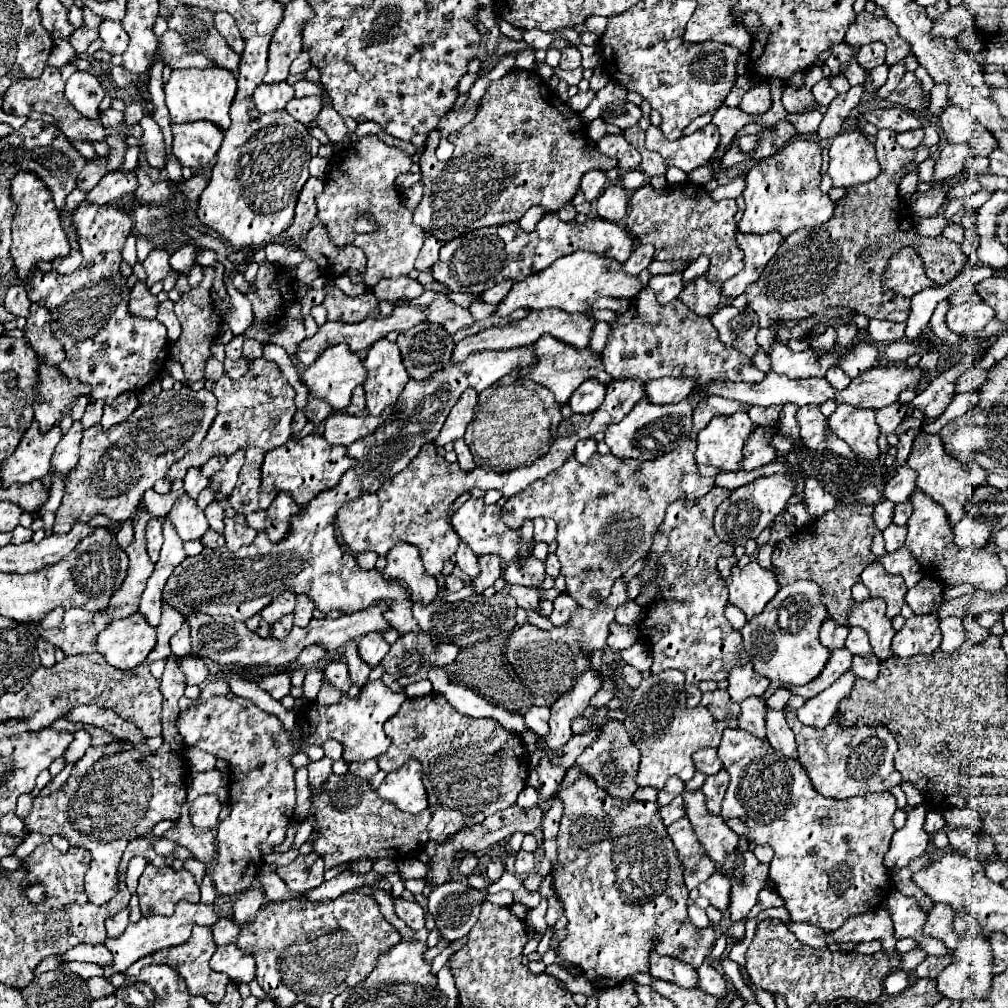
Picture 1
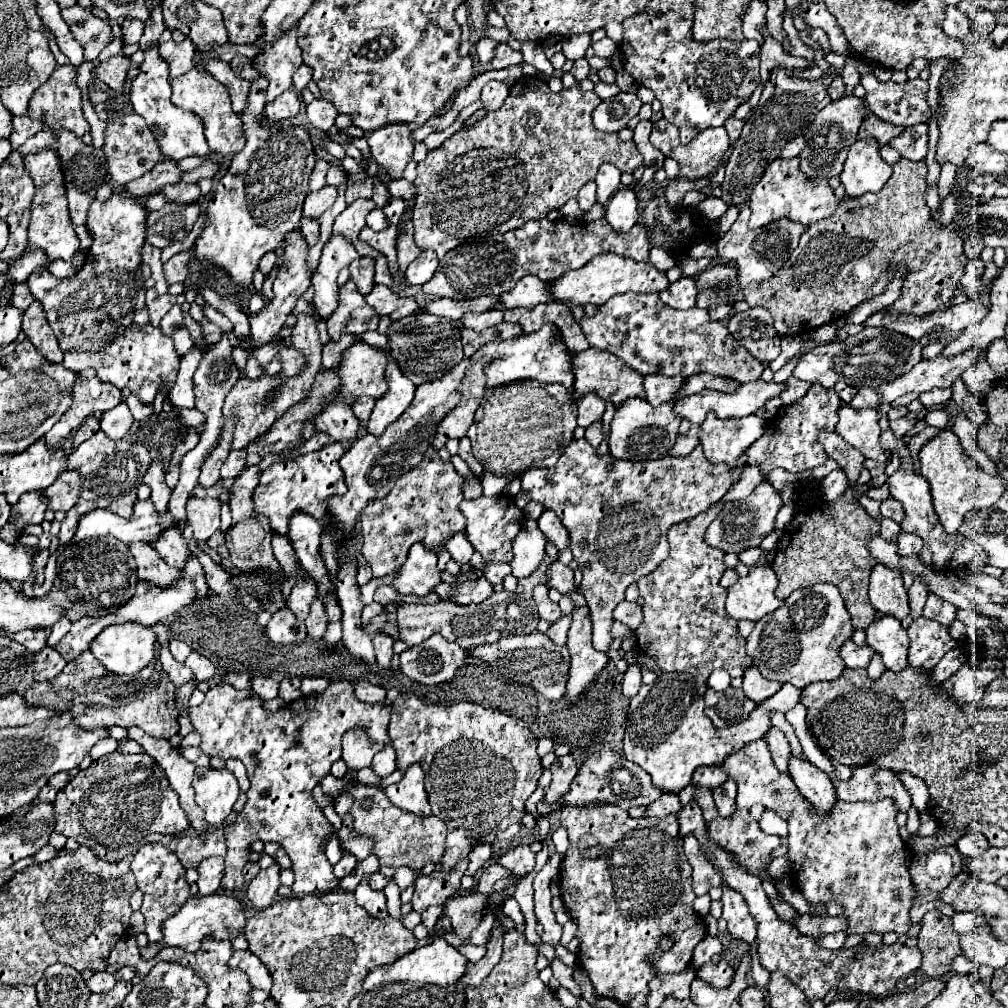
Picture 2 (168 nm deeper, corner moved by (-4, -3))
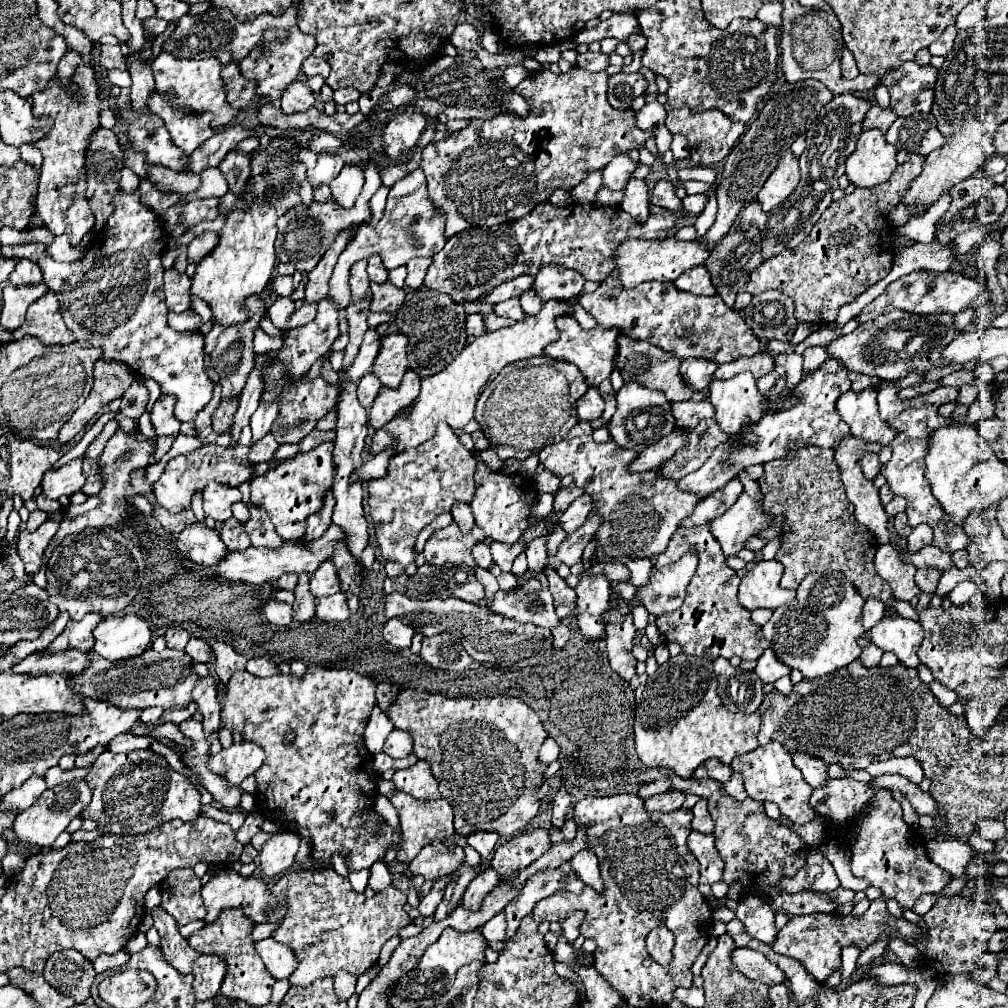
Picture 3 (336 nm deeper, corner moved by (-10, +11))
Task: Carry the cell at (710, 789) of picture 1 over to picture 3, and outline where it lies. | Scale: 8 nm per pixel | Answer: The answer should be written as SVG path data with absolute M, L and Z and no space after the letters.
M732 773L732 779L728 783L724 783L724 789L730 797L742 801L748 797L746 789L744 789L744 779L742 779L742 773Z

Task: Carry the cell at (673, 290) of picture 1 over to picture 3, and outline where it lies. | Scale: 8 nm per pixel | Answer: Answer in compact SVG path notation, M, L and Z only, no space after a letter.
M704 265L690 269L690 273L682 273L682 277L678 277L678 281L674 281L674 285L680 291L688 291L694 295L716 295L716 287L712 285L710 273Z

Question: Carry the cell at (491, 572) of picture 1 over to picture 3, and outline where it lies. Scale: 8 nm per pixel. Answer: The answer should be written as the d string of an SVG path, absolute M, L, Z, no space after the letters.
M424 563L418 567L418 571L414 575L406 575L402 573L400 577L388 577L384 581L384 591L392 593L398 591L406 597L412 599L430 599L432 595L440 595L440 597L458 597L464 599L468 603L480 603L484 599L484 587L478 583L478 579L474 577L472 569L466 567L454 567L454 565L446 565L446 567L436 567L430 563Z

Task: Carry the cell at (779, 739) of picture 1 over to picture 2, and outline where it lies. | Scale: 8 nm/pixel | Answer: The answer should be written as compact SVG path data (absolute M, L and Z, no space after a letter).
M794 753L790 755L788 771L790 771L796 787L800 791L804 791L804 797L812 803L812 807L818 815L828 813L832 809L832 803L836 803L836 795L832 791L830 777L824 771L820 771L810 761L796 757Z

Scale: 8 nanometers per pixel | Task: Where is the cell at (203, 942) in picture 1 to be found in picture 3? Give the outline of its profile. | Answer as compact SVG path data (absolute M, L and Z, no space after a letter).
M228 909L224 911L214 923L208 923L204 929L200 929L196 935L188 939L188 943L202 954L224 955L228 963L228 971L222 983L222 995L230 999L242 999L248 1005L260 1007L268 1005L272 999L272 985L276 979L270 975L270 971L264 967L260 955L254 951L254 939L252 939L252 929L254 921L246 917L242 909Z

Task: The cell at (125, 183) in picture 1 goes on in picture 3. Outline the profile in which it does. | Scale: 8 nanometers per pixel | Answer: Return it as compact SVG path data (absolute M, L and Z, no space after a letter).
M234 125L214 133L204 145L190 155L190 171L202 173L206 167L218 167L220 161L230 153L242 139L248 139L254 131L250 127Z

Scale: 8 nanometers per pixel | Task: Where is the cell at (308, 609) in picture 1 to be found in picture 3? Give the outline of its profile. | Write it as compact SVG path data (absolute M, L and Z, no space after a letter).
M340 591L316 599L316 617L322 621L346 621L350 617L346 595Z

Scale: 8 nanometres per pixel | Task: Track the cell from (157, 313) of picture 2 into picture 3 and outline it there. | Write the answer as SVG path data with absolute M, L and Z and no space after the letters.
M176 269L164 273L164 293L170 311L182 313L190 309L190 285L192 279L186 273L176 273Z

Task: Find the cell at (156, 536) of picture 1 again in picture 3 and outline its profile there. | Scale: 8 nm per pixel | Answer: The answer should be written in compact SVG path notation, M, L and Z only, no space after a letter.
M194 523L194 525L188 525L180 537L178 537L178 549L180 549L180 555L194 561L198 567L210 567L210 565L218 565L228 549L226 545L222 543L220 535L206 527L204 523Z

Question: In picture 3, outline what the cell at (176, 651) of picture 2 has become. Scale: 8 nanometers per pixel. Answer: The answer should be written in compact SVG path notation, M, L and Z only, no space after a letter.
M174 627L174 629L168 629L166 635L164 635L166 645L168 645L170 649L184 649L190 637L192 637L192 635L190 635L188 631L184 631L184 629L176 629L176 627Z

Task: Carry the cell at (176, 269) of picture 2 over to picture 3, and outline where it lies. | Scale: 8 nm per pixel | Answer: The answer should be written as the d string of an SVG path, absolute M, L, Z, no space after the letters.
M202 233L188 245L190 263L200 263L218 245L218 233Z

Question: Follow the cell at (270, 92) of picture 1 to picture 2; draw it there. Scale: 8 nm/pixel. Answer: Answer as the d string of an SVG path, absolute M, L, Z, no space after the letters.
M294 89L284 91L278 99L266 103L264 113L270 121L282 121L282 119L296 117L300 113L300 95Z

